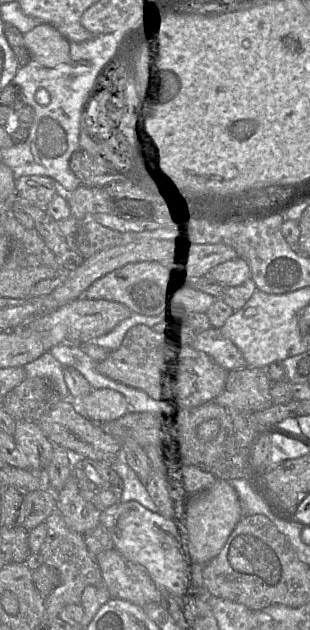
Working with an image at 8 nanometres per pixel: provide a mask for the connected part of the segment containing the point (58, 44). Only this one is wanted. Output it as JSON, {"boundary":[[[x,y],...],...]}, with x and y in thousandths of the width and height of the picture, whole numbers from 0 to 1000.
{"boundary":[[[123,38],[74,54],[100,95],[139,106],[171,108],[226,98],[226,67],[171,41]]]}

